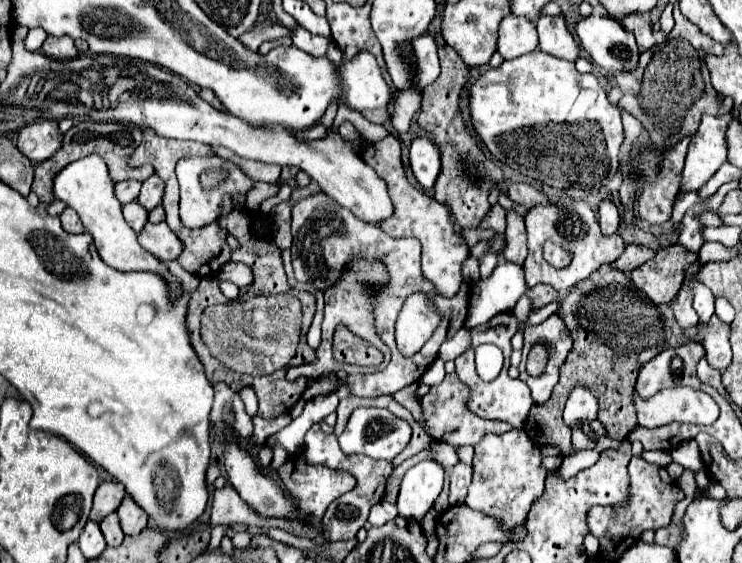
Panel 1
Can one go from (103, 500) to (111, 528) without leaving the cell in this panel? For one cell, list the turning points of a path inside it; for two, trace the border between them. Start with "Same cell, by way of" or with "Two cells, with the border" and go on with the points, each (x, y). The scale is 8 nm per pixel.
Two cells, with the border (99, 524), (108, 515), (111, 515), (113, 512), (117, 512)

